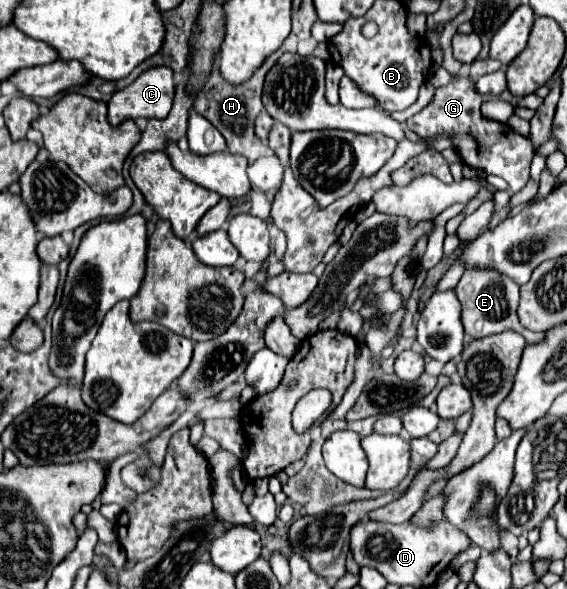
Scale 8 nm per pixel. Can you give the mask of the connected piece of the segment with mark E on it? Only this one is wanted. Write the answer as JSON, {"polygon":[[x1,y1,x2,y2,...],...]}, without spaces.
{"polygon":[[464,272,454,292,462,304,462,324,468,336,484,338,504,330,514,330,524,336,526,328,516,316,518,284,514,284,508,276,498,276,498,272]]}

